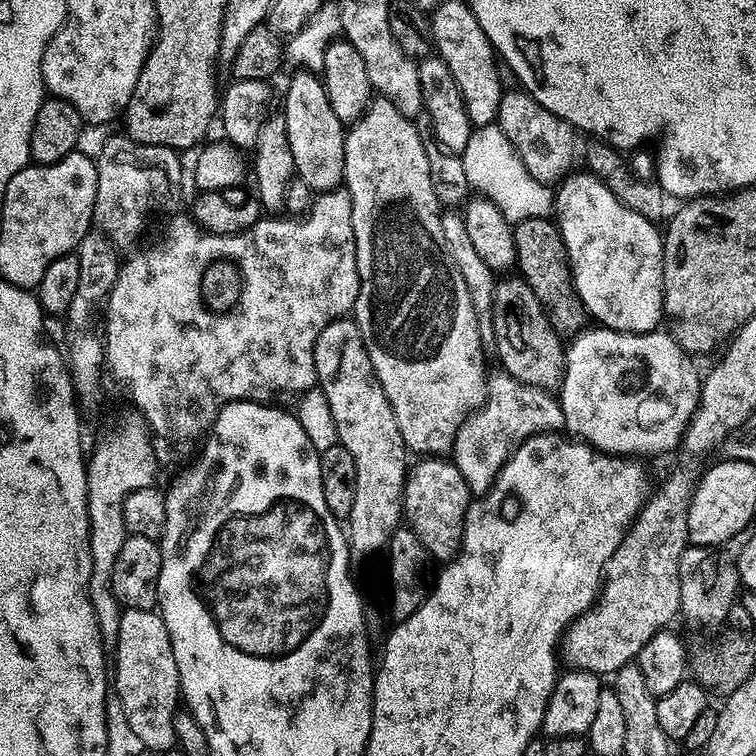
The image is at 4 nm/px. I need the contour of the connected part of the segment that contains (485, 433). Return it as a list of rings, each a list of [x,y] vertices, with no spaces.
[[[496,370],[488,376],[488,395],[476,411],[462,422],[452,443],[450,459],[458,466],[473,497],[485,496],[509,456],[531,436],[565,427],[559,399],[549,389],[530,386],[510,373]]]

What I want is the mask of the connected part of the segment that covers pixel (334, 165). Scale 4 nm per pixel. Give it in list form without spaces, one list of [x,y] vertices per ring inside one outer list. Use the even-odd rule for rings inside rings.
[[[296,70],[289,78],[282,111],[286,118],[286,134],[290,138],[290,154],[294,154],[295,175],[300,176],[313,193],[319,194],[343,185],[346,125],[330,107],[323,79],[312,72],[315,71]]]

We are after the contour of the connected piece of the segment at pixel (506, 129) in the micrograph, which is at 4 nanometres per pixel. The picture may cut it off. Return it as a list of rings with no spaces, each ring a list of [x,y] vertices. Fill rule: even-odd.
[[[523,90],[505,91],[496,119],[502,134],[510,138],[518,158],[522,158],[522,166],[526,166],[538,182],[552,186],[573,171],[577,133],[572,125],[558,118],[558,114],[550,114],[550,110],[546,110],[546,106],[539,104],[533,96]]]

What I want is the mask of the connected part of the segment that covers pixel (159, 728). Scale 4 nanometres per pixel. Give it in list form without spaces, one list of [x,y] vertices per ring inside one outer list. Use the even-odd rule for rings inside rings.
[[[146,608],[121,611],[114,655],[114,696],[120,700],[131,729],[149,753],[173,747],[176,744],[174,718],[182,704],[182,693],[178,662],[174,662],[163,615]]]

